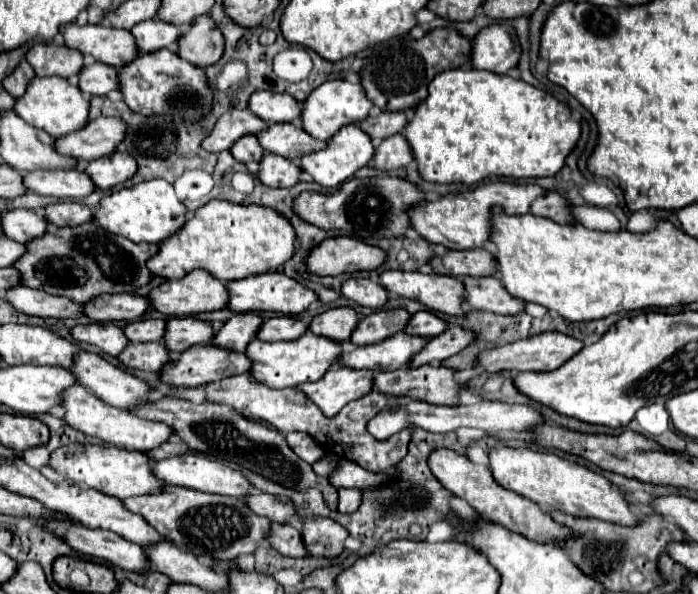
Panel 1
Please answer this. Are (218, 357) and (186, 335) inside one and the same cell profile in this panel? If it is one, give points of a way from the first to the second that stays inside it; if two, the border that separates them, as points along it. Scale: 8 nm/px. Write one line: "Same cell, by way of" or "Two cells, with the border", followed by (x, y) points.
Two cells, with the border (173, 359), (178, 359), (179, 355), (182, 354), (182, 352), (185, 352), (186, 350), (188, 350), (188, 348), (191, 348), (192, 346), (213, 343)

